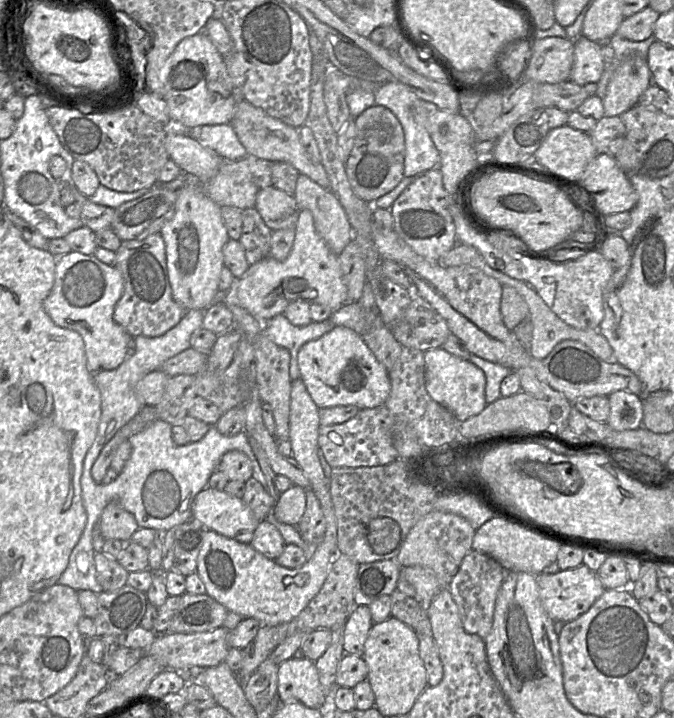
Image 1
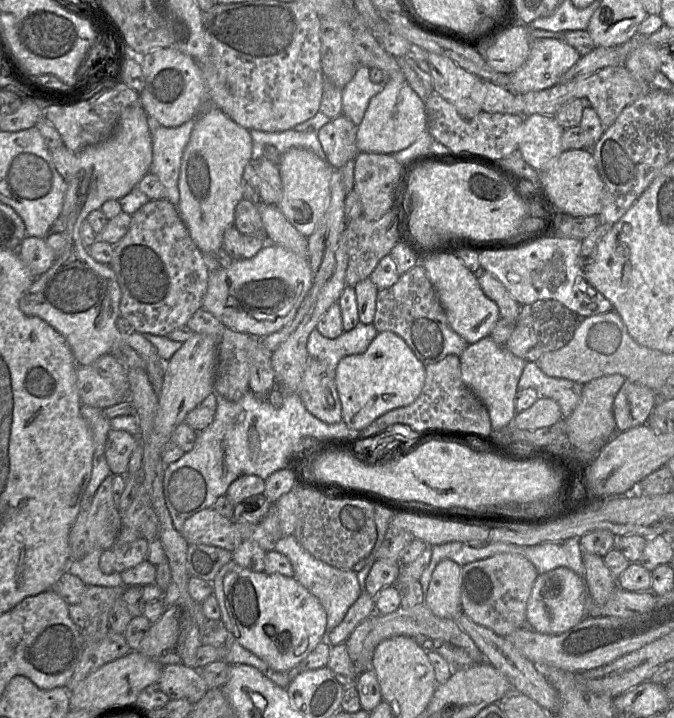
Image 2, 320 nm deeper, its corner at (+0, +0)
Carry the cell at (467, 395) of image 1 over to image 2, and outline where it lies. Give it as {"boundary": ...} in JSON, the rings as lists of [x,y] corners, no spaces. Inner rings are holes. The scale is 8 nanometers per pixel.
{"boundary":[[[490,336],[468,345],[460,355],[462,381],[487,408],[492,431],[504,428],[516,415],[518,382],[527,362],[498,345]]]}

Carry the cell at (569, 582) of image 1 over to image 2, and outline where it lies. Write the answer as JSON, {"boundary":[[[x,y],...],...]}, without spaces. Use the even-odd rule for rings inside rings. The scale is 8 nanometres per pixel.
{"boundary":[[[566,567],[539,574],[526,607],[526,623],[542,634],[562,634],[586,617],[586,584],[582,577]]]}

